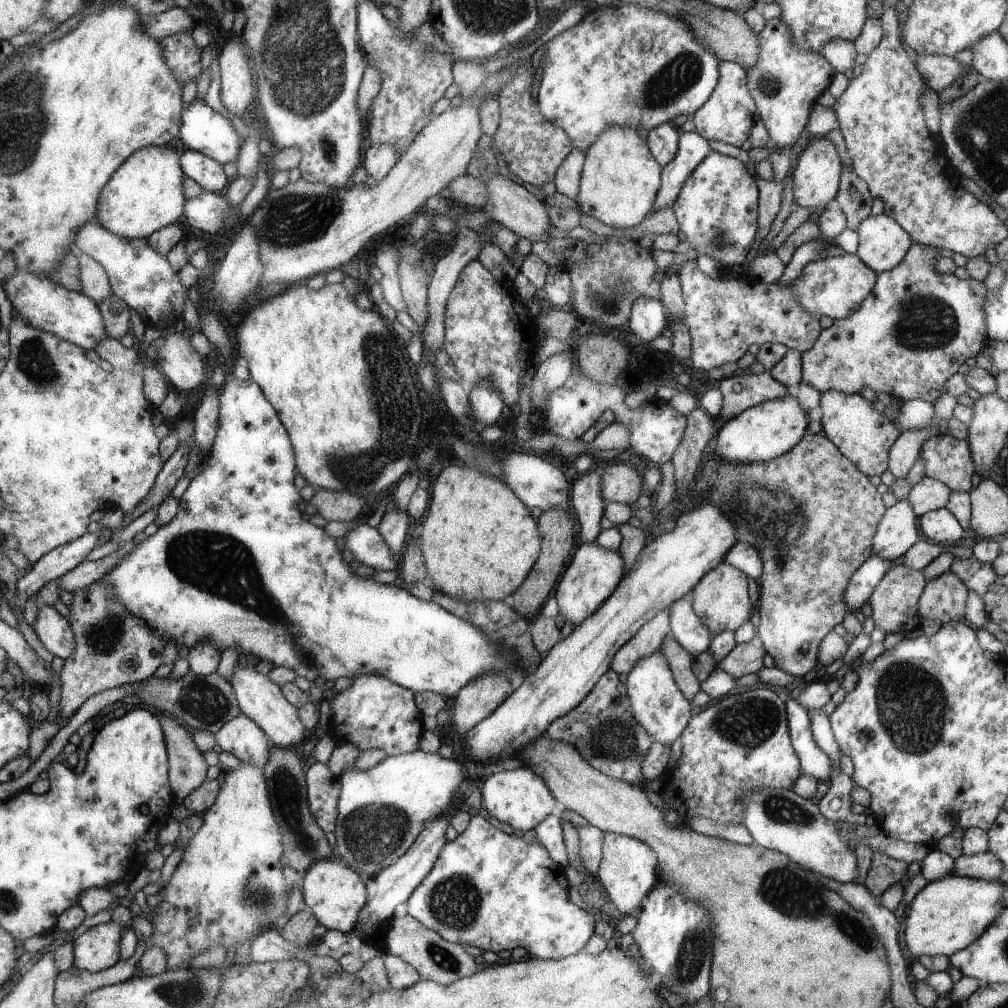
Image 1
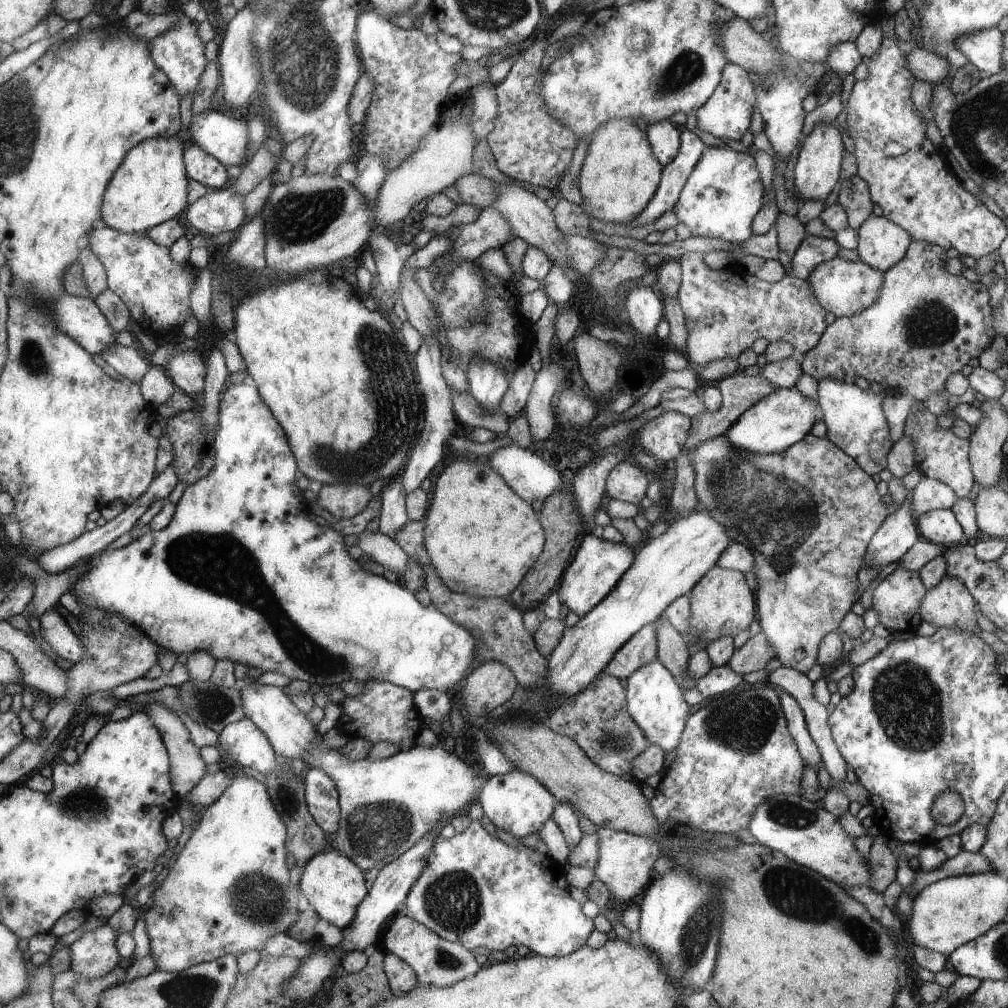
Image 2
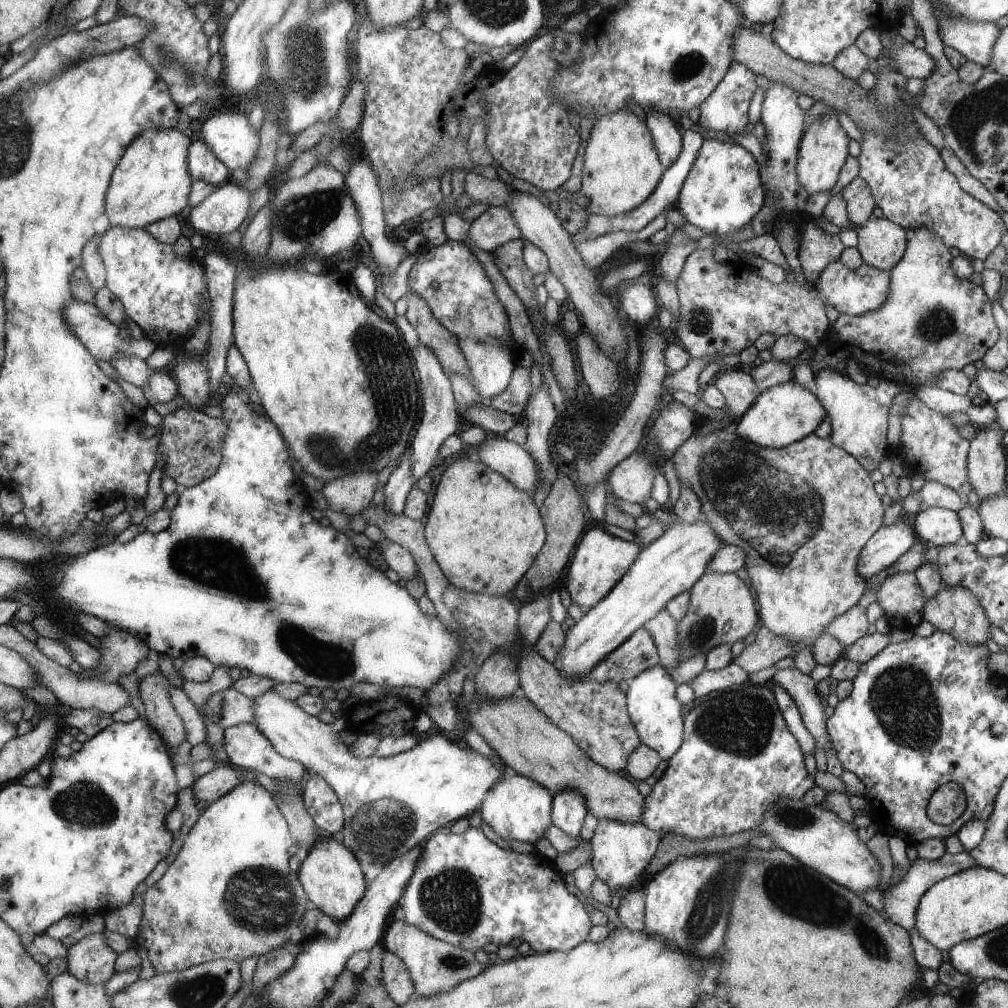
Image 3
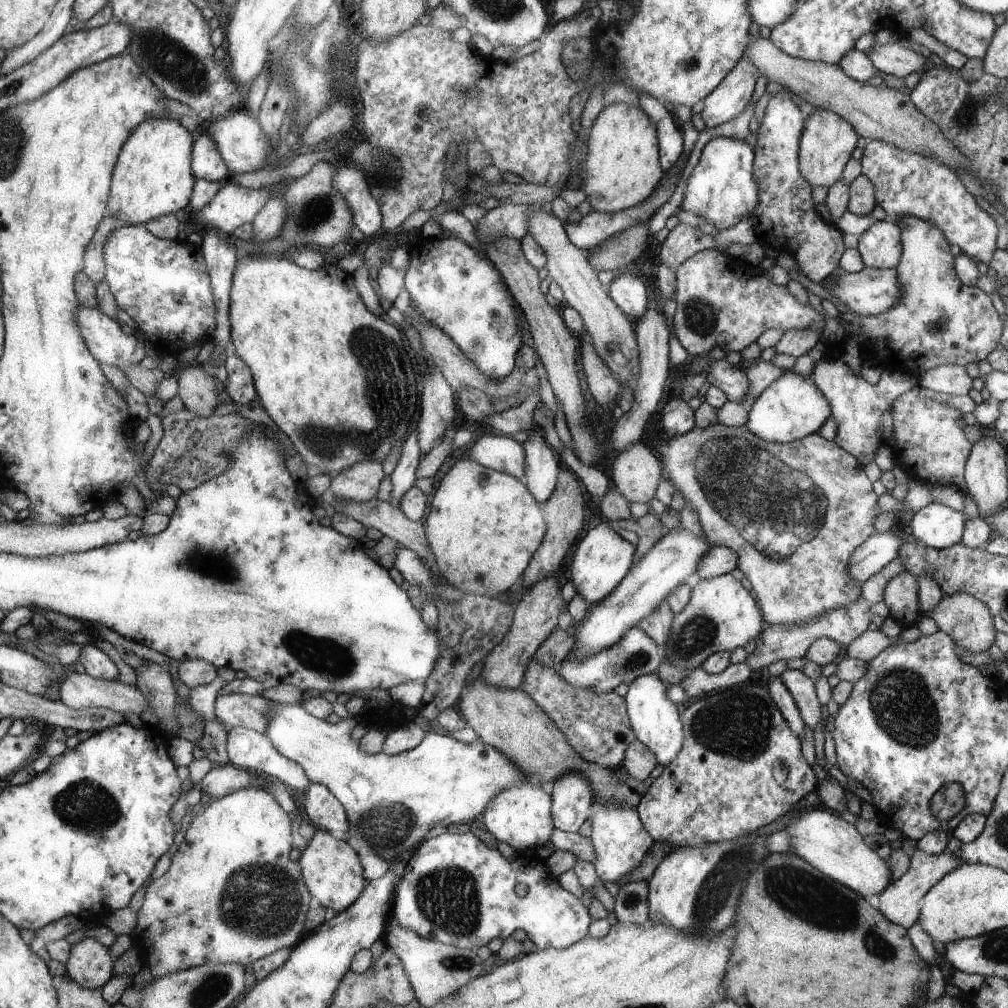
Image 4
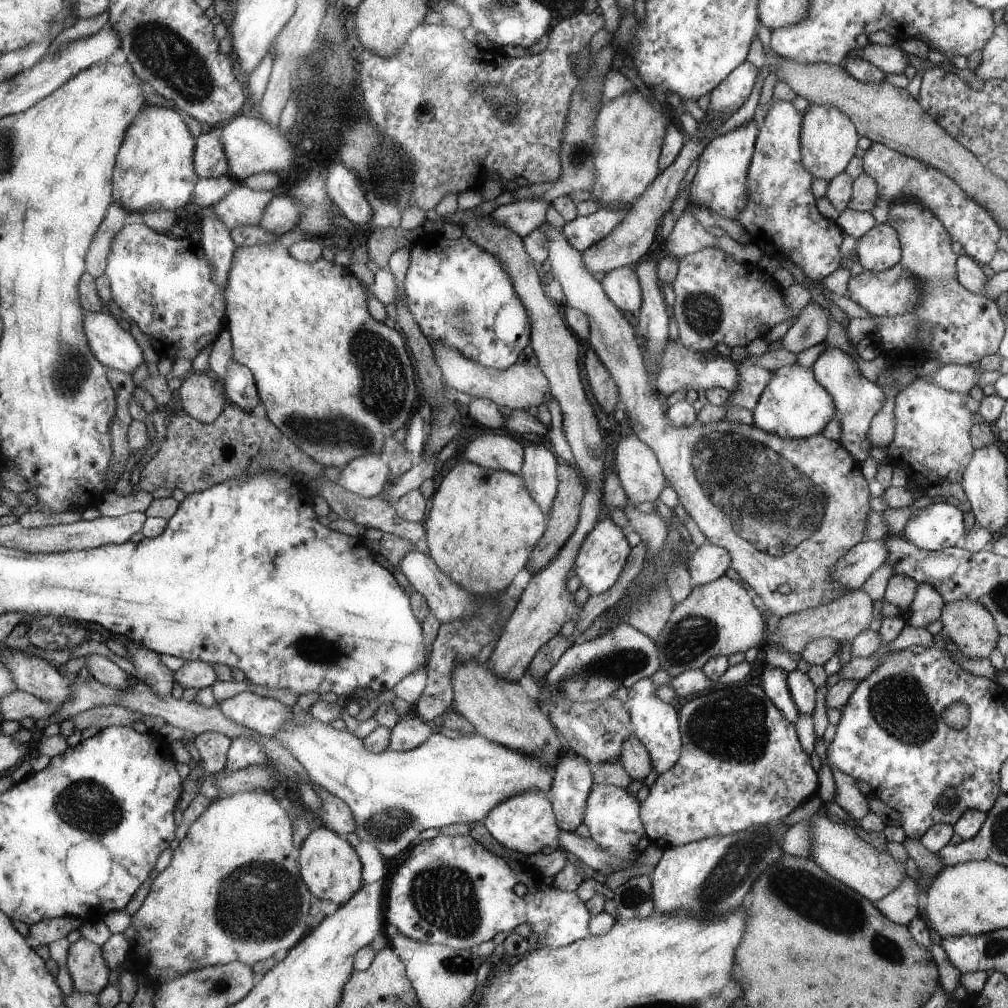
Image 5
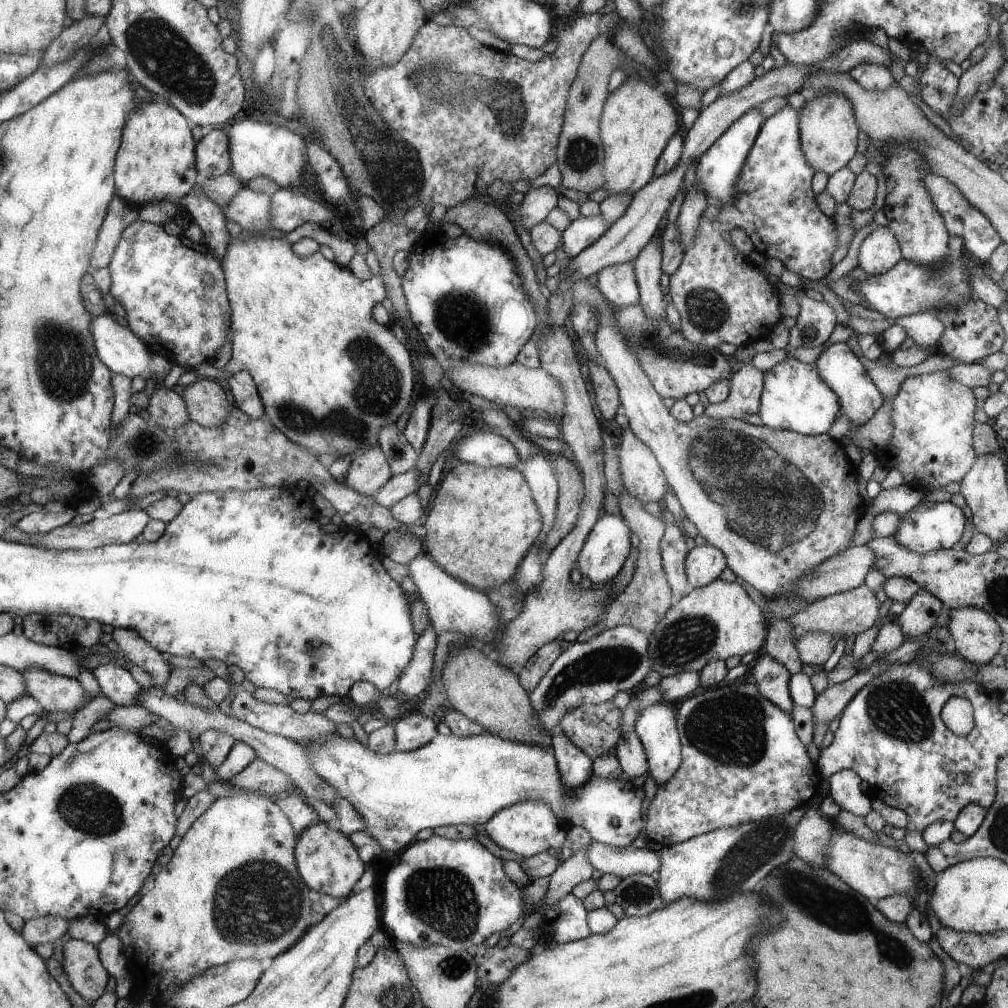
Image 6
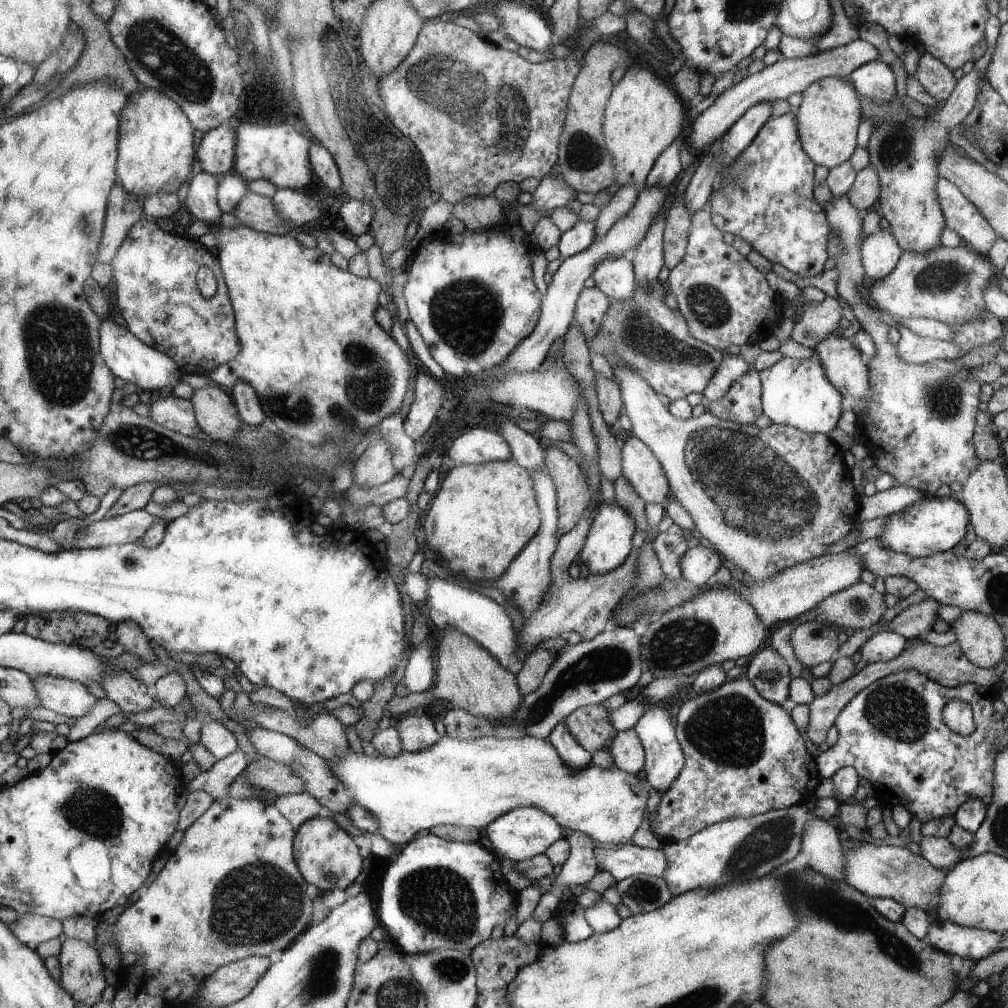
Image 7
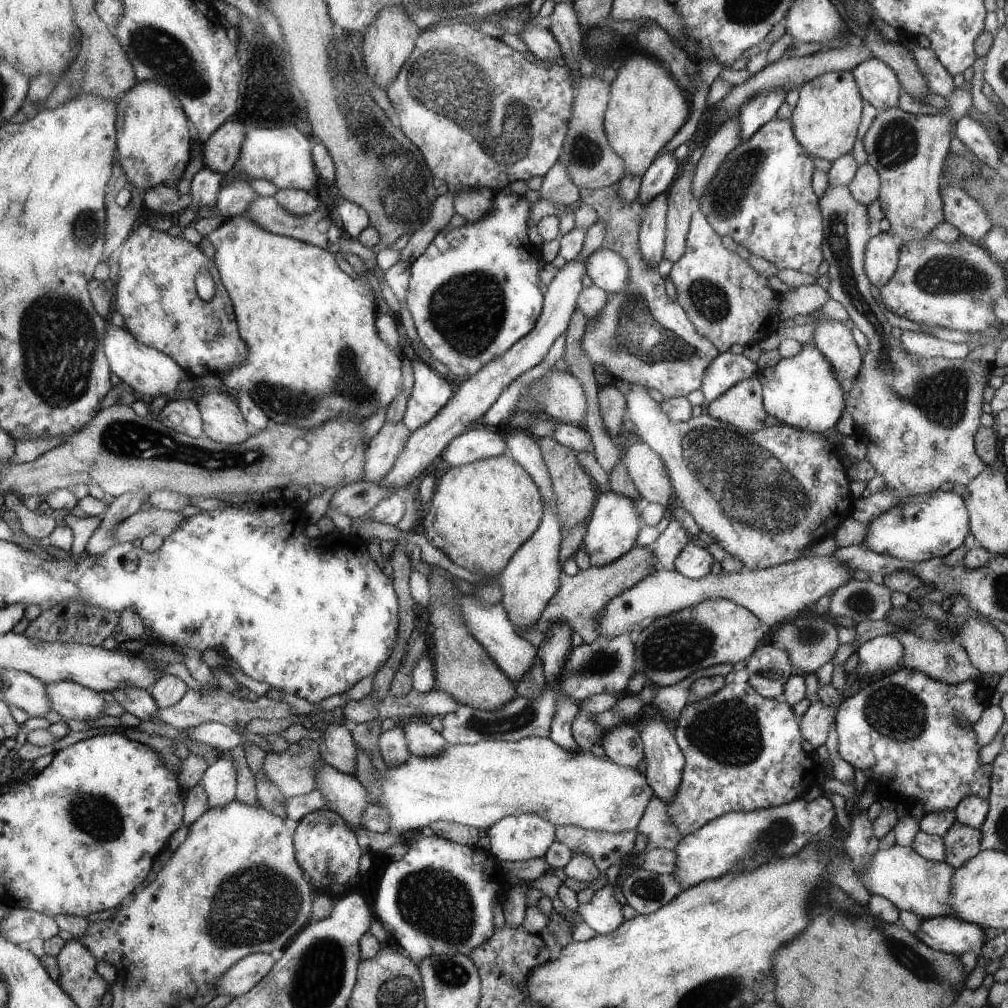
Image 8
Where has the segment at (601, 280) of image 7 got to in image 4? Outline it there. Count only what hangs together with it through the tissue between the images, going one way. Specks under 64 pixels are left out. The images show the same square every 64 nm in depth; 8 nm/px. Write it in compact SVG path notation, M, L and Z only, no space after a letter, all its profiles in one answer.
M623 273L610 282L609 295L615 303L635 322L647 307L647 286L635 273Z

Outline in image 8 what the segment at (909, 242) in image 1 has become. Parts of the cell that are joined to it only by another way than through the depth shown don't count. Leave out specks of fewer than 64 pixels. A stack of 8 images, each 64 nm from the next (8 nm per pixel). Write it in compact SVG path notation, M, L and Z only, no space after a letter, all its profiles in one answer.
M876 232L865 253L865 274L876 288L882 288L897 273L901 246L886 233Z

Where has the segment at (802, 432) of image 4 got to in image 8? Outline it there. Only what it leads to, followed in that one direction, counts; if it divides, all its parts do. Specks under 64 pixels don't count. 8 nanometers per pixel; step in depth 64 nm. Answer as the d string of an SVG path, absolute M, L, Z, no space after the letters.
M802 344L802 352L792 358L781 358L775 366L766 366L755 375L761 383L763 406L767 415L774 416L784 425L812 433L822 433L836 428L848 403L845 401L845 390L836 376L828 359L813 344Z

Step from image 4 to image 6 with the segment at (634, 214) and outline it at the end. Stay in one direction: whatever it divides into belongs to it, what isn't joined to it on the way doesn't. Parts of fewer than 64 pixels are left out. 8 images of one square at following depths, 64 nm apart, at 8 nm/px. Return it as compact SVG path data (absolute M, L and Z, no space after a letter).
M600 214L594 217L580 217L561 232L561 245L559 248L568 256L576 257L596 240L599 240L609 228Z

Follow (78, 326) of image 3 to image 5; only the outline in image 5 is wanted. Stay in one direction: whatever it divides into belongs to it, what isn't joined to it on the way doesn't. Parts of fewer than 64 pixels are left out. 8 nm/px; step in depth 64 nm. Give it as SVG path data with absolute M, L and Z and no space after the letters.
M85 311L84 327L93 353L107 368L122 370L122 372L132 375L136 368L145 362L142 348L134 339L134 336L130 331L124 330L118 323L118 318L110 312L91 313L90 311Z

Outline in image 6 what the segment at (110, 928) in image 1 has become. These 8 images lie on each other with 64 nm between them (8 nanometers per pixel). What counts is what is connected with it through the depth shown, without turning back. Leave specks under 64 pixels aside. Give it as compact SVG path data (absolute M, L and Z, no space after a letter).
M71 939L62 948L61 965L70 986L87 1002L98 1001L111 977L102 966L98 946Z

